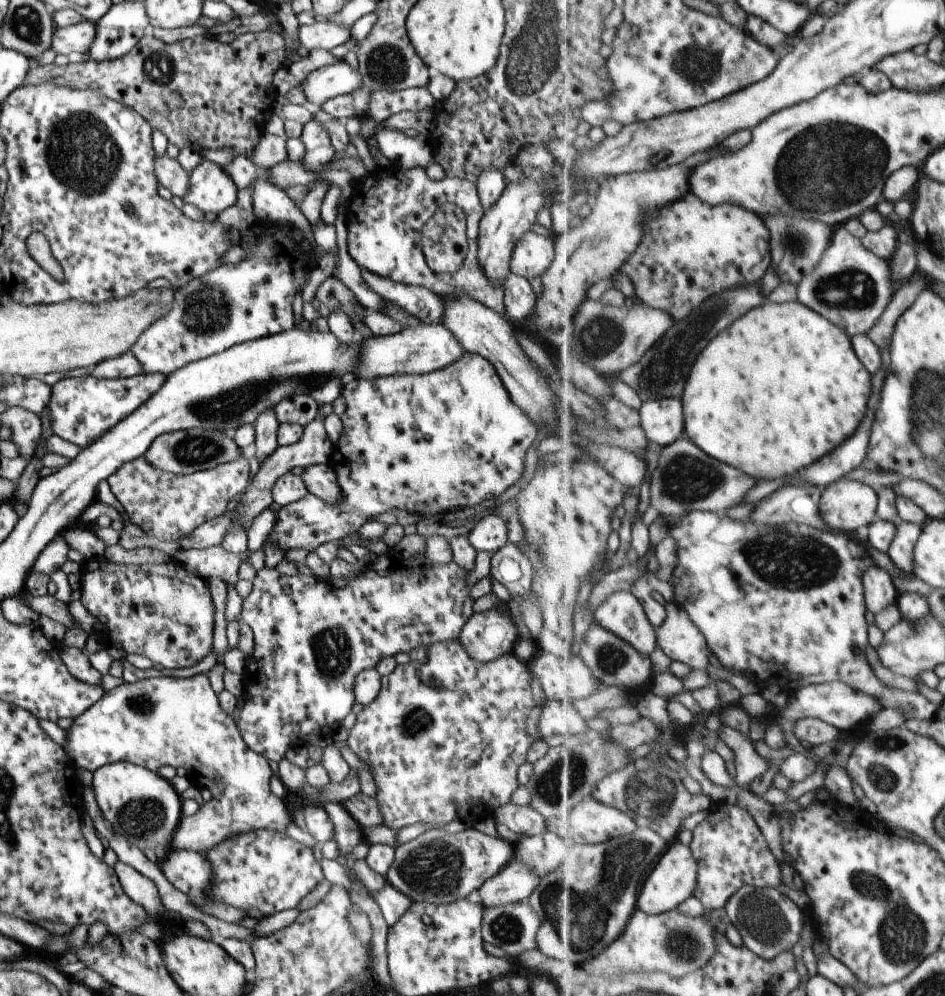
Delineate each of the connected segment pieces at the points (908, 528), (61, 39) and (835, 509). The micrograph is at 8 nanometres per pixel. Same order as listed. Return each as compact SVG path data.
M903 521L897 528L896 540L892 542L888 555L893 564L902 573L910 577L917 577L915 574L915 545L922 533L922 527L918 524Z
M85 20L68 27L55 27L49 49L53 50L55 55L67 55L69 52L83 54L93 40L94 30L94 23Z
M839 479L822 491L821 516L834 532L861 532L878 516L879 493L859 480Z

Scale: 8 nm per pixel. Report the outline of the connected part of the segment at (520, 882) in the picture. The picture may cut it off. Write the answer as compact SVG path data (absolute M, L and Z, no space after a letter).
M515 858L479 888L479 902L483 909L525 902L537 886L538 878Z

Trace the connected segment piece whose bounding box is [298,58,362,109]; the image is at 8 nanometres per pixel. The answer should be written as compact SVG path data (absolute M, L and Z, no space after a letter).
M343 58L332 65L312 70L299 84L307 107L319 108L322 103L337 95L344 95L362 86L358 71L355 72Z

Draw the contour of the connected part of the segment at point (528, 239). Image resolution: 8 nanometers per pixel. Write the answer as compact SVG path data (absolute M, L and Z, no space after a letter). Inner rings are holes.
M531 230L522 234L512 248L509 261L510 272L527 280L539 277L553 258L552 241L551 236L540 235Z

